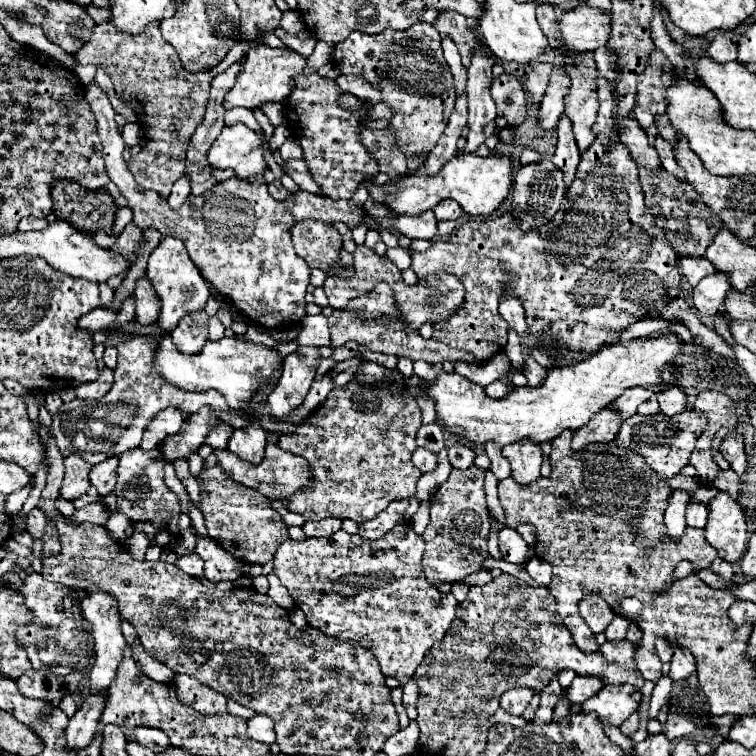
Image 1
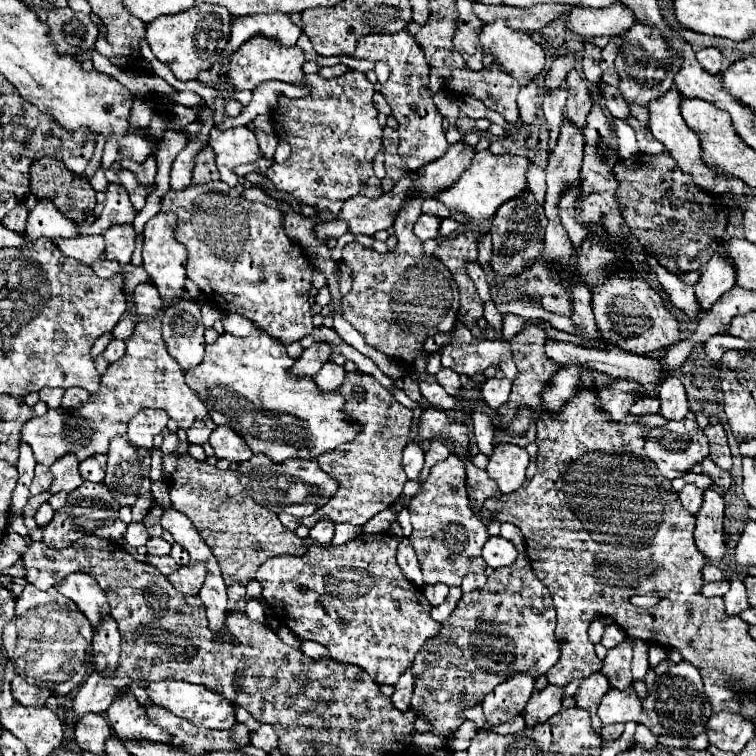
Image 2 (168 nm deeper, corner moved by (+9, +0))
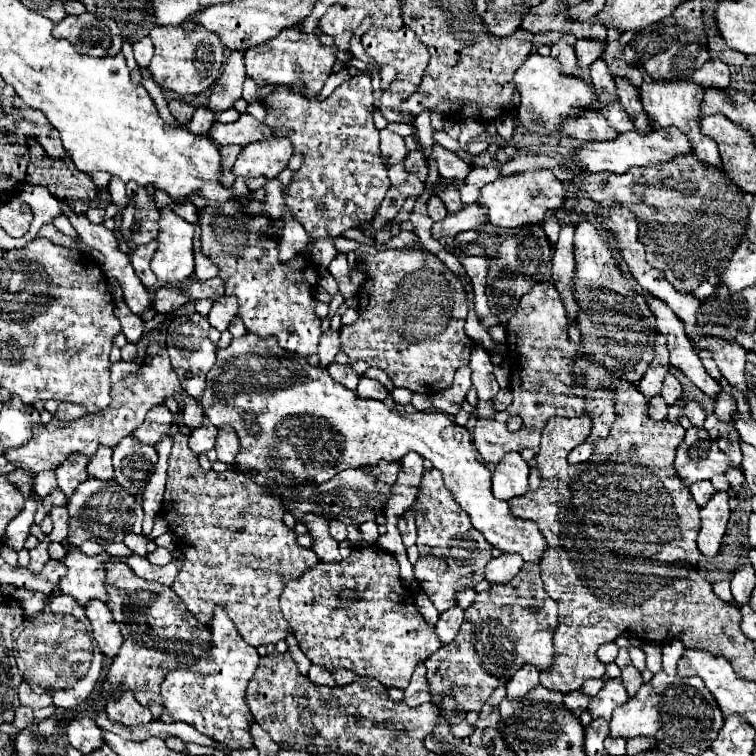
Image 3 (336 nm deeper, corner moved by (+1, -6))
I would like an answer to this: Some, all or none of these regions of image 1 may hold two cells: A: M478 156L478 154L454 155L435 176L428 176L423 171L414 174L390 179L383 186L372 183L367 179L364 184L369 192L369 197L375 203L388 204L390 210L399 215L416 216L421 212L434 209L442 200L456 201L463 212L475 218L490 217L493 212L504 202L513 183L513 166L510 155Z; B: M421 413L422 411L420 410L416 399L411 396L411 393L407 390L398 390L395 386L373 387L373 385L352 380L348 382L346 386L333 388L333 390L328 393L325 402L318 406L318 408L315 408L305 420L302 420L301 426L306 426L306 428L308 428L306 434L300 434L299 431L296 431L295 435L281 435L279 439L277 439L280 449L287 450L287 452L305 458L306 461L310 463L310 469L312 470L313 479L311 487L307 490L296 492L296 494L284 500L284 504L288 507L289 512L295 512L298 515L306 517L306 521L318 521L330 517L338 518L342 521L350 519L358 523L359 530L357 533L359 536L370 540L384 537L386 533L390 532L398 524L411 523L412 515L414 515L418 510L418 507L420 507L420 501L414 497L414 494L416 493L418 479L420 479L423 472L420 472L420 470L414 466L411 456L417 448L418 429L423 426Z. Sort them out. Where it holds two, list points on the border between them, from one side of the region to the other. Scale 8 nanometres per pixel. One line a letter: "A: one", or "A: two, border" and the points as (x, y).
A: one
B: two, border (413, 496), (410, 495), (388, 503), (374, 517), (363, 521), (359, 525)

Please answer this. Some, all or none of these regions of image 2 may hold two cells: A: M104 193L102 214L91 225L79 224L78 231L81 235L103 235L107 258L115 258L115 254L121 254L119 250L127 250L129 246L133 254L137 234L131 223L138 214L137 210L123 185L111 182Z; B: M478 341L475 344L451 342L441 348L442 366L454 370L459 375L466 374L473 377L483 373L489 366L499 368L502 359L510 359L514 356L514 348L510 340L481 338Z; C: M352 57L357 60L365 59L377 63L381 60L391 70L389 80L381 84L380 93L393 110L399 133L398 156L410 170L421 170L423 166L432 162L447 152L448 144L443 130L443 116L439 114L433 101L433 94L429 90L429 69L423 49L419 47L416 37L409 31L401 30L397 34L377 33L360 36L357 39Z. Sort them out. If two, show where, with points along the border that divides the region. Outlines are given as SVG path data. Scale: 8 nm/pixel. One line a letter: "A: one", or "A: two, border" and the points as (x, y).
A: two, border (130, 225), (128, 223), (116, 223), (101, 234)
B: one
C: one

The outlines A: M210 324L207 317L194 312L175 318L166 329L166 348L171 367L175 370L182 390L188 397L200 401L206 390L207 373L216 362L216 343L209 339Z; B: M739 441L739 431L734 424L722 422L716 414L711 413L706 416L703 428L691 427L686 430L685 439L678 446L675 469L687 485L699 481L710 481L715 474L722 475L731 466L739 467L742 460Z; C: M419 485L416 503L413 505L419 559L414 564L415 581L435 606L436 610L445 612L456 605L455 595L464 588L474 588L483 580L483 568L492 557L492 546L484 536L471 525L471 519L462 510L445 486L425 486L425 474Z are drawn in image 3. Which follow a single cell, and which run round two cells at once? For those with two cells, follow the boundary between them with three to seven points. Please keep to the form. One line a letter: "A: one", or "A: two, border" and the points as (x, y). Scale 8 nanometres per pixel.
A: one
B: two, border (704, 427), (710, 438), (730, 459), (732, 465)
C: one

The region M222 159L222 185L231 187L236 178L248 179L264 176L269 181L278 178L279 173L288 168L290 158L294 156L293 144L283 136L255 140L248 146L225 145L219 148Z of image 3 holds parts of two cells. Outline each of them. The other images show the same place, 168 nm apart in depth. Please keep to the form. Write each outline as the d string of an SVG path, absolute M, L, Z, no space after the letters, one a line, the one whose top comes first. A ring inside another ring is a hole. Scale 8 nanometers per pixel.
M274 135L270 139L255 140L241 150L232 174L242 179L264 176L271 181L288 168L293 156L293 144L288 138Z
M225 145L219 148L220 157L222 159L222 185L223 187L231 187L236 177L232 174L233 166L243 150L244 146Z

